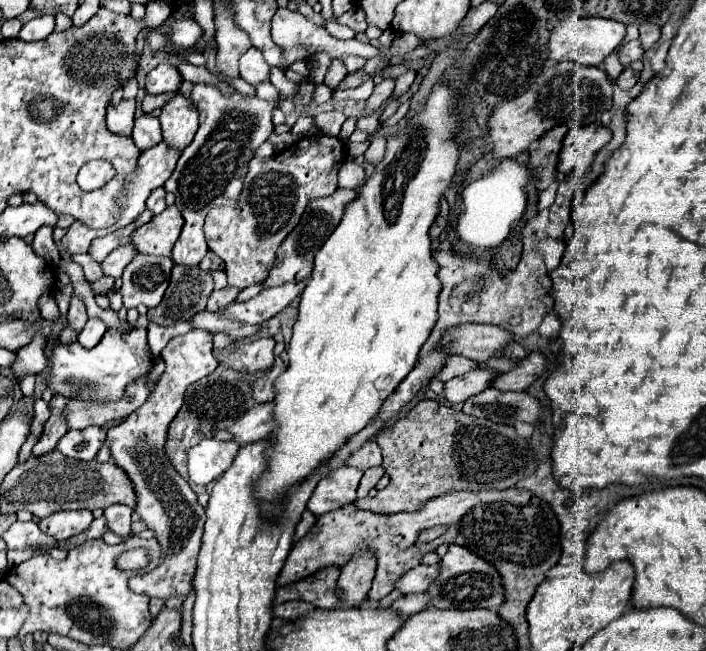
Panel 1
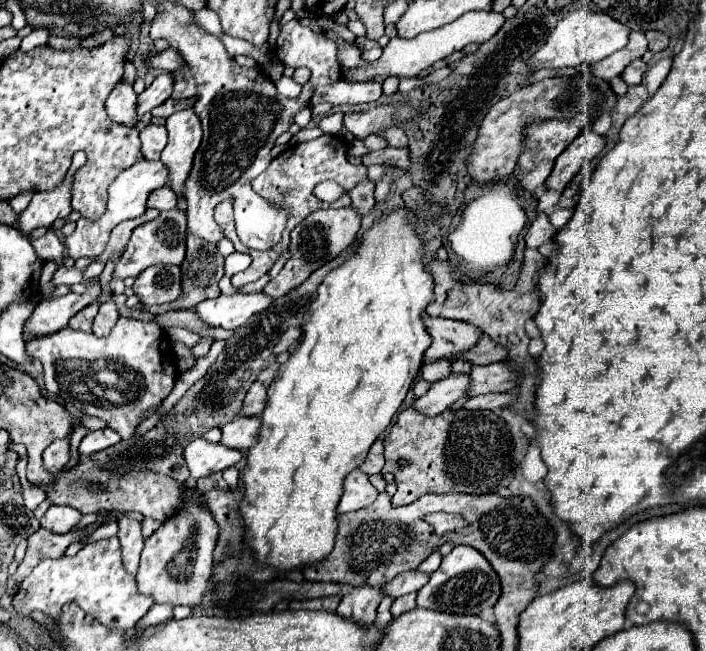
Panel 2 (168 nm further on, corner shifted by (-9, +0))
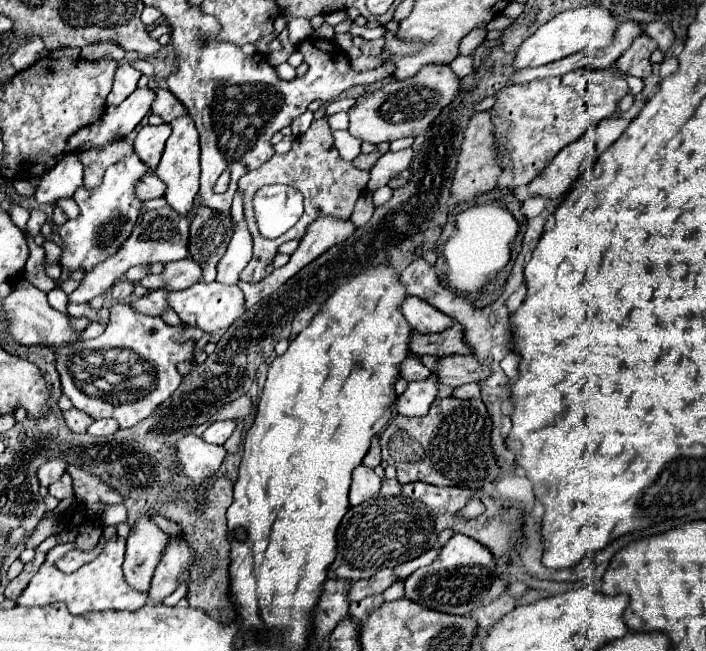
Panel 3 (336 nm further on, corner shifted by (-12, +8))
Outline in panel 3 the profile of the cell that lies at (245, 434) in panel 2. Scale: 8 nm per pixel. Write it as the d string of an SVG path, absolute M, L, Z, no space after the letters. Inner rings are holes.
M234 420L212 422L212 424L210 424L210 426L204 430L204 434L202 434L202 440L210 442L210 444L224 444L224 442L230 438L230 434L234 432L234 428L236 428Z

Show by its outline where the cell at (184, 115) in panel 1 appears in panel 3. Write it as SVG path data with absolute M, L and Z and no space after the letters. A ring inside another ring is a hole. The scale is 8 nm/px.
M182 116L176 118L172 124L172 134L166 142L166 150L164 156L156 168L156 176L166 184L166 192L164 198L166 202L180 214L180 216L188 216L194 208L194 196L198 192L198 158L200 158L200 146L198 146L198 132L196 126L192 122L190 116Z

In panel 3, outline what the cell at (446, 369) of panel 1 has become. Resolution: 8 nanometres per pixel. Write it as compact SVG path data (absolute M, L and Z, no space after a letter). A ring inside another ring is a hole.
M406 358L402 364L400 364L400 376L408 382L416 382L416 380L426 380L432 372L418 360L418 358Z

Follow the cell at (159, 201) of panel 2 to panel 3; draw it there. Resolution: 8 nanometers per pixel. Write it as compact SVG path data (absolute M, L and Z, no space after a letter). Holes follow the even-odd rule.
M154 172L144 174L144 178L136 182L136 196L140 196L142 202L164 196L164 190L166 190L166 184Z

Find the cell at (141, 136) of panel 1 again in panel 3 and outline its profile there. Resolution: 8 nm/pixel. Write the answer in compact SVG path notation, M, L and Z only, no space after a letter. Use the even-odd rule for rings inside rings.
M160 124L160 126L144 126L134 140L134 152L140 156L140 160L144 160L144 164L148 164L152 172L160 162L168 136L170 136L170 126Z

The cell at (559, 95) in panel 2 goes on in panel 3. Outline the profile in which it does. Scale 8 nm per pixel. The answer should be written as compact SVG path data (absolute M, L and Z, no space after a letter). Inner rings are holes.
M478 112L478 114L472 116L472 120L468 122L468 128L464 132L464 142L460 146L458 166L456 166L456 174L454 174L452 190L450 190L452 198L458 204L472 202L476 196L494 190L500 174L502 174L502 168L496 162L496 146L494 146L494 136L492 136L490 112Z

